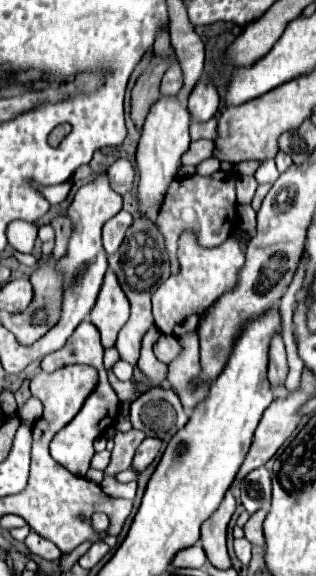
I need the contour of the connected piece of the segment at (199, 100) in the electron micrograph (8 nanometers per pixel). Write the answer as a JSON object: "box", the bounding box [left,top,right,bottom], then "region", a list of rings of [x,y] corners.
{"box":[189,80,219,122],"region":[[[199,80],[197,88],[189,94],[189,114],[195,122],[207,122],[217,114],[219,94],[215,86],[207,80]]]}

